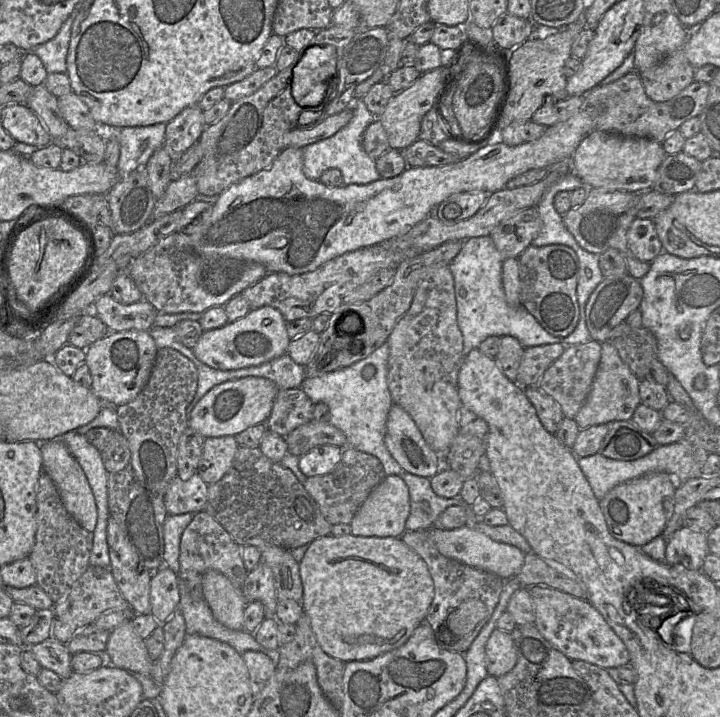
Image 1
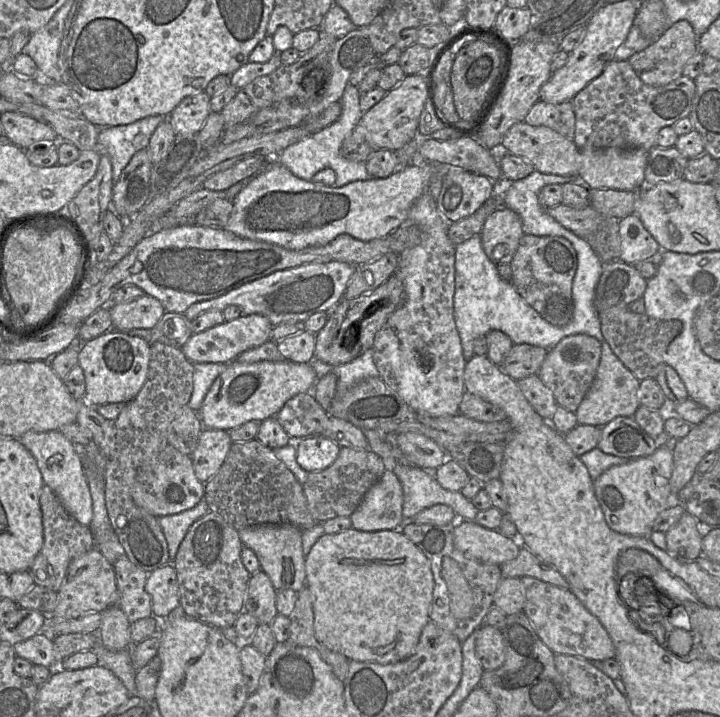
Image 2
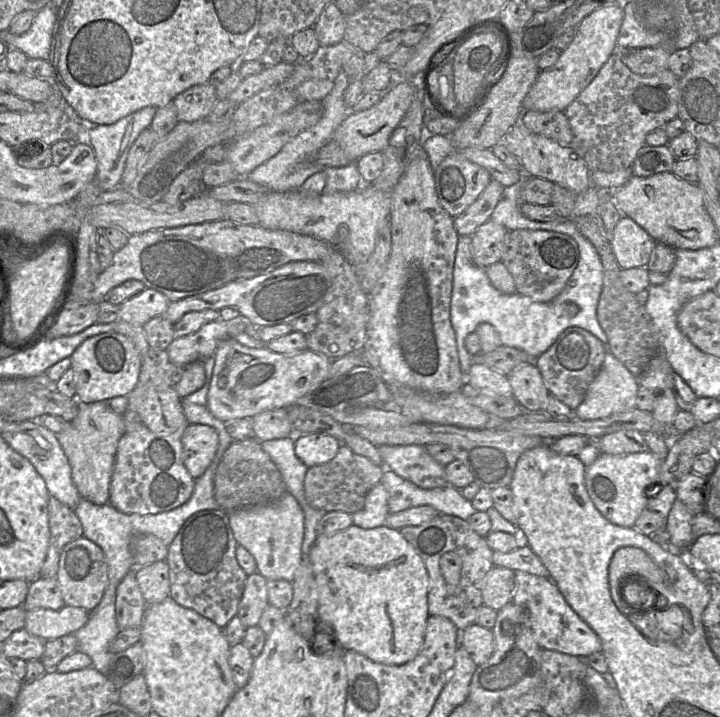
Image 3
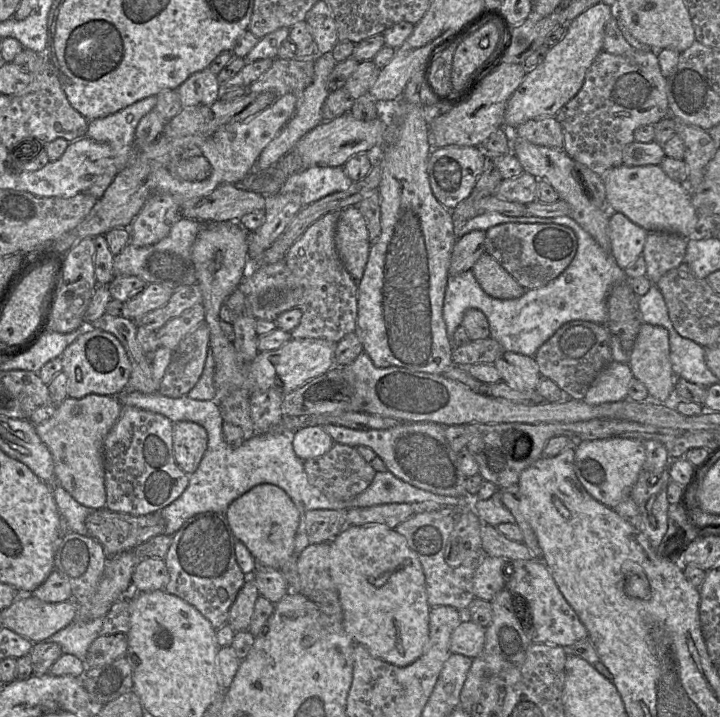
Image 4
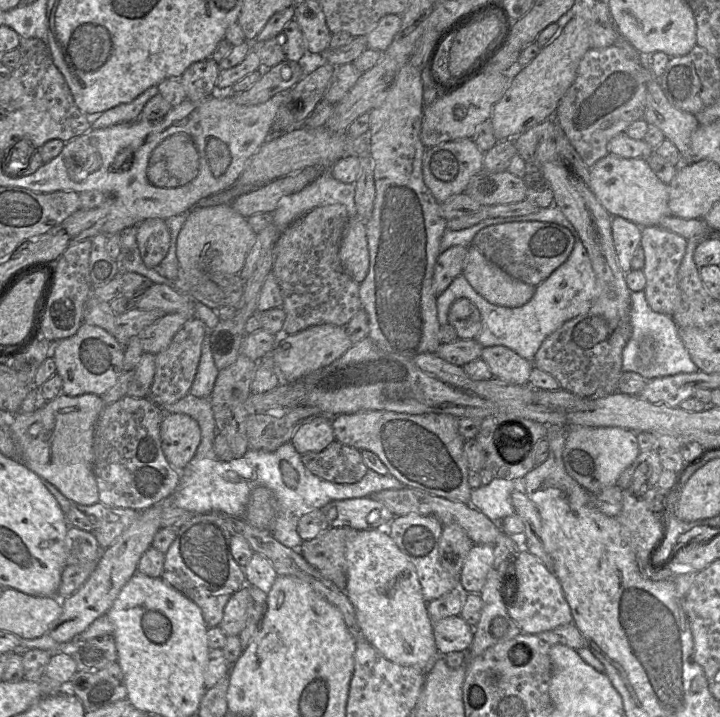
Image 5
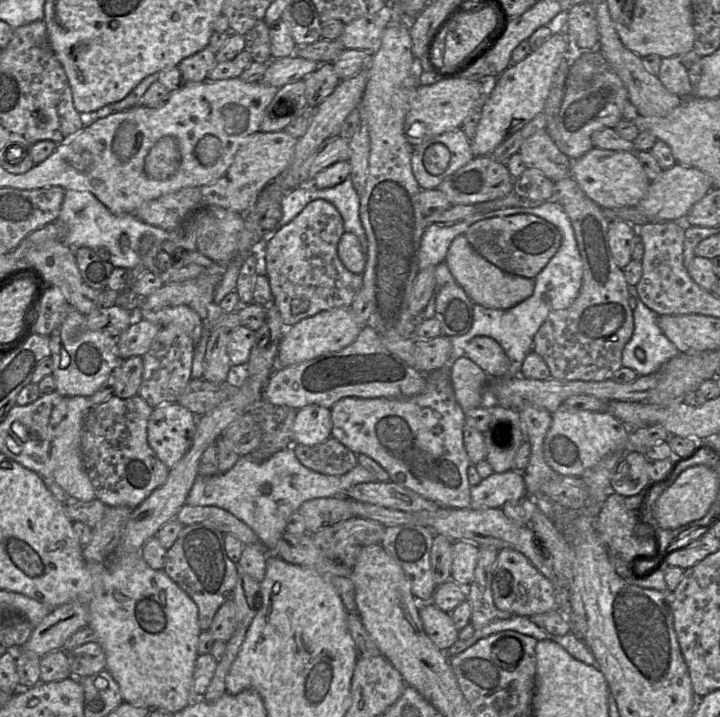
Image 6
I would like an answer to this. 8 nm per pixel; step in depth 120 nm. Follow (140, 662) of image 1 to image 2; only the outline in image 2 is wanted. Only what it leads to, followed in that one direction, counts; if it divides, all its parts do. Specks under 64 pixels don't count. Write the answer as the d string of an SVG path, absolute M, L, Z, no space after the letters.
M113 605L101 613L101 626L98 631L99 640L111 651L129 650L133 643L130 636L130 622L124 612Z

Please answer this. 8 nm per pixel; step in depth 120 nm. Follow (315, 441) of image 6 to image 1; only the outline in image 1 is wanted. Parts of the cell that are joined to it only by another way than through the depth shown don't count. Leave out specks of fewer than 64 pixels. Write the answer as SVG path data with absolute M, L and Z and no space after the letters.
M330 444L316 446L300 456L299 468L307 477L326 475L341 460L343 448Z

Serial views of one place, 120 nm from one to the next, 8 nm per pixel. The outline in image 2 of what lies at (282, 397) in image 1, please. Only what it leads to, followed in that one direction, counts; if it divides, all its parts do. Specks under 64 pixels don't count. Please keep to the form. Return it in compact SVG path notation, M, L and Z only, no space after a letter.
M307 392L289 399L276 415L291 438L319 435L329 417L315 397Z

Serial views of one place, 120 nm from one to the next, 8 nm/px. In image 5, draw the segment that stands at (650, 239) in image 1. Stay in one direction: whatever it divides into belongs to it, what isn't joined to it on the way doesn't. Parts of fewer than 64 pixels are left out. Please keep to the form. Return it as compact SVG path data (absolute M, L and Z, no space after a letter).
M620 216L612 217L614 248L619 266L625 274L631 270L632 258L636 248L641 245L641 229L639 225Z

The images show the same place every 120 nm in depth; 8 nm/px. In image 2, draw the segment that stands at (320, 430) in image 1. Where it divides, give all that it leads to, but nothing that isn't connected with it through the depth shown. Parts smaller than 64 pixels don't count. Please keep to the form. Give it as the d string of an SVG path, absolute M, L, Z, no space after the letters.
M330 416L319 435L333 440L340 447L369 450L362 430L348 421Z

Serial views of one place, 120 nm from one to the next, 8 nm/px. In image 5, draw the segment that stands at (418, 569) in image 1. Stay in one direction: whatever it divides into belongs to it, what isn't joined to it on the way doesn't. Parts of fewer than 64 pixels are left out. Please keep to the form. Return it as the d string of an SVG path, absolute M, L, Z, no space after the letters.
M385 529L358 530L346 543L345 563L345 592L366 641L387 660L428 672L440 654L414 565Z

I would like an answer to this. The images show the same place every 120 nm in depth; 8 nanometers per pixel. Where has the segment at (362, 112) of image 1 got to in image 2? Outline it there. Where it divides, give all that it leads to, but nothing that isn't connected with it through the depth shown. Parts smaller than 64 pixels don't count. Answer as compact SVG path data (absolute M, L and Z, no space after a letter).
M348 83L339 101L341 105L341 115L338 120L287 147L273 159L285 166L296 177L305 181L311 181L316 173L325 168L330 168L336 174L336 181L333 185L335 187L342 187L351 182L364 181L371 178L364 162L347 160L340 153L343 141L353 133L362 118L363 113L360 109L360 96L361 93L358 91L357 87Z

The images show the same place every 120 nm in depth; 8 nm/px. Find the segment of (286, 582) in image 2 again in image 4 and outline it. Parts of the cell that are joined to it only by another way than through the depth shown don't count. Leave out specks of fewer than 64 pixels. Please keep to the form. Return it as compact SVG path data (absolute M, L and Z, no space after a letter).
M258 484L234 500L225 512L237 540L244 543L260 567L279 569L285 561L295 556L294 539L300 513L287 493L280 487Z

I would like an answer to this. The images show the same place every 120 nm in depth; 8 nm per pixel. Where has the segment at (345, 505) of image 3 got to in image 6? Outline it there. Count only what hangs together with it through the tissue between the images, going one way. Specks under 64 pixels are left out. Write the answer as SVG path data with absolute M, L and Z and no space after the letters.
M332 436L313 447L294 444L292 448L302 465L324 475L342 476L359 464L357 454Z

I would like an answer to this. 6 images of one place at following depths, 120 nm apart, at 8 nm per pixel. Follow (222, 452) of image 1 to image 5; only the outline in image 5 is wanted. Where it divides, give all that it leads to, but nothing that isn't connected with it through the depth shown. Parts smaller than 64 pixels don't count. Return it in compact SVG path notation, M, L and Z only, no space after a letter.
M165 413L160 424L160 439L168 463L181 472L201 443L200 426L187 414Z

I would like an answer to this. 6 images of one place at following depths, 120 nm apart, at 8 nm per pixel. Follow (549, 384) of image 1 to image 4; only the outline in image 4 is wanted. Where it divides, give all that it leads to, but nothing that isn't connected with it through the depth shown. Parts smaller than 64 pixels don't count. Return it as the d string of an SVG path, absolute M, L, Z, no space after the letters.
M574 320L562 325L533 356L541 377L555 382L570 399L582 400L598 374L613 360L606 325Z

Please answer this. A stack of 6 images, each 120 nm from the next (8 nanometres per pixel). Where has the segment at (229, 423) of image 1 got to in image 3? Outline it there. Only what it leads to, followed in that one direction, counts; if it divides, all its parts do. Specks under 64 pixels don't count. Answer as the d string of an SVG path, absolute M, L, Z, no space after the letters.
M226 338L218 344L214 361L206 406L223 422L252 418L264 411L292 406L329 377L331 365L328 357L310 349L297 354L281 354L265 346L244 346L234 338Z

